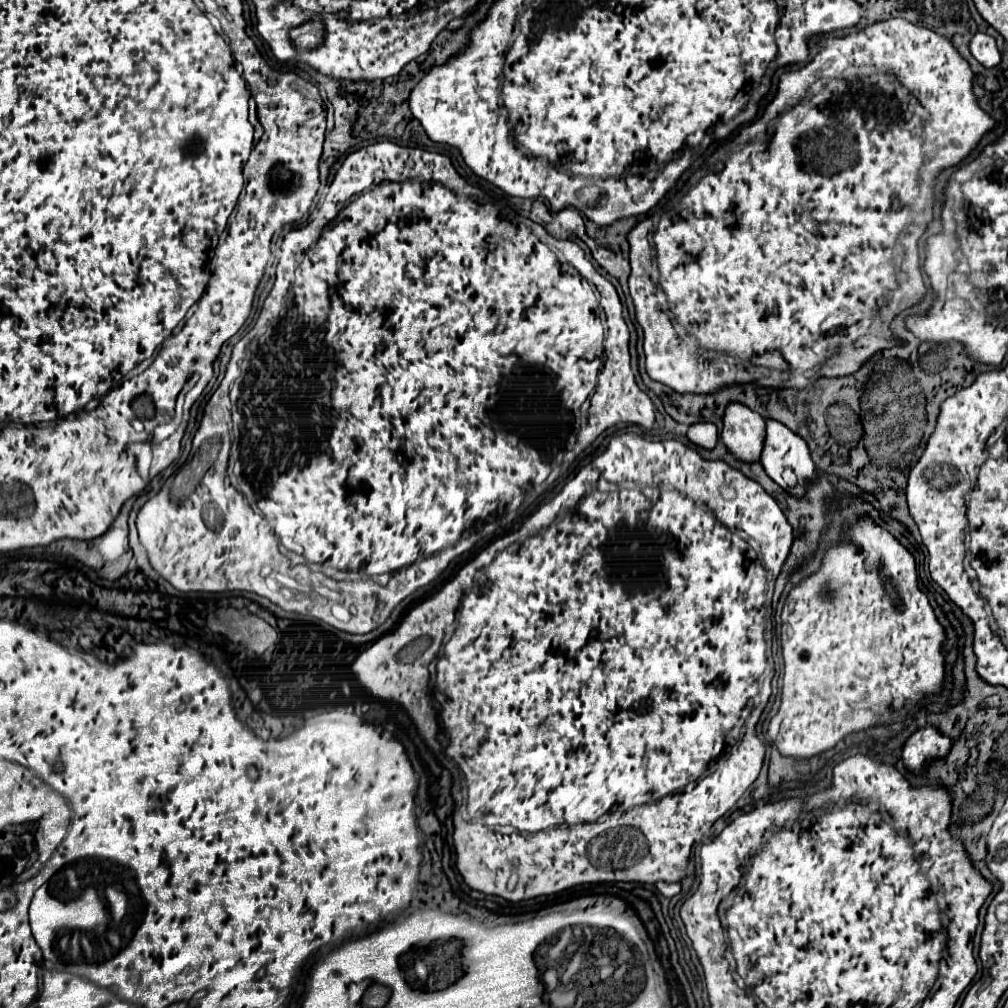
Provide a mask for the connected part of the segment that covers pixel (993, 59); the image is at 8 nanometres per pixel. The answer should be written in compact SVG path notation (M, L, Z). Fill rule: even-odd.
M977 32L971 40L971 54L985 66L985 68L995 68L1001 62L1001 52L997 50L997 44L991 36Z

